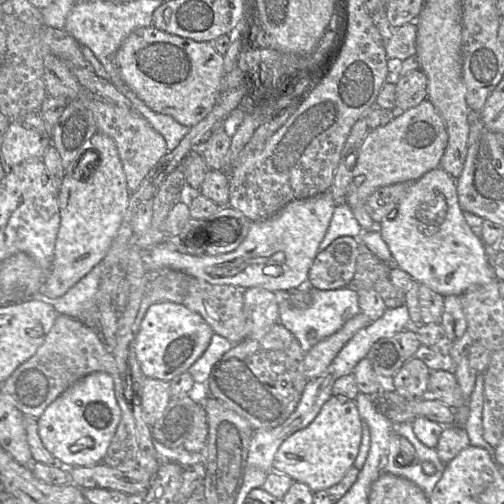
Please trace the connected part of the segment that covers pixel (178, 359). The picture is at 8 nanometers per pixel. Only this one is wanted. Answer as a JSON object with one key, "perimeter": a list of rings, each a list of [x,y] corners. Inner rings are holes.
{"perimeter":[[[162,301],[150,305],[134,339],[136,357],[143,375],[170,381],[186,372],[206,350],[213,333],[200,314],[182,304]]]}

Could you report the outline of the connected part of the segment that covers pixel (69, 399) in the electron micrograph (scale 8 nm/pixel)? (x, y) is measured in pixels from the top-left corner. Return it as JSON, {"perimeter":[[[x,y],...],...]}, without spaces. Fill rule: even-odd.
{"perimeter":[[[94,372],[83,377],[63,392],[47,407],[37,419],[37,423],[38,433],[45,448],[53,455],[59,465],[64,468],[72,468],[76,466],[89,467],[102,463],[120,420],[121,409],[115,396],[113,377],[106,372]],[[83,437],[92,438],[93,446],[90,448],[82,447],[78,442]]]}

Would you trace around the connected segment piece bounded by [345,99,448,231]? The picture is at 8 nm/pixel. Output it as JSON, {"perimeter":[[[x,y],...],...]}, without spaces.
{"perimeter":[[[427,99],[404,112],[397,112],[388,124],[368,131],[360,146],[352,180],[345,196],[345,203],[363,231],[376,228],[376,223],[365,208],[367,198],[379,187],[414,182],[439,167],[447,139],[444,121]]]}

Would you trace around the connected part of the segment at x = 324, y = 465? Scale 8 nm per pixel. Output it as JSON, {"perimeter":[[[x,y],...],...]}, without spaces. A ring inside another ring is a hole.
{"perimeter":[[[331,396],[307,427],[294,432],[279,446],[273,470],[306,484],[312,492],[329,488],[340,482],[354,465],[361,436],[362,419],[355,401],[345,396]]]}

